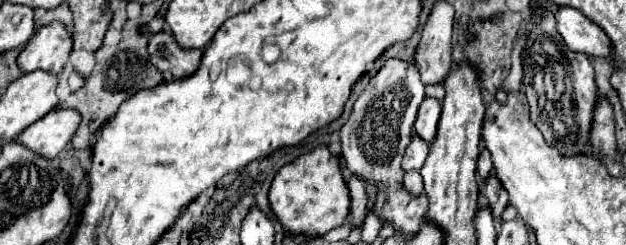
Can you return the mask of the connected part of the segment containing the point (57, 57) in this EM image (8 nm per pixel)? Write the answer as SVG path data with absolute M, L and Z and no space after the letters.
M47 24L37 30L35 38L31 38L17 58L17 66L23 74L33 70L45 70L49 74L57 74L63 70L67 56L71 52L73 40L65 32L63 24Z

